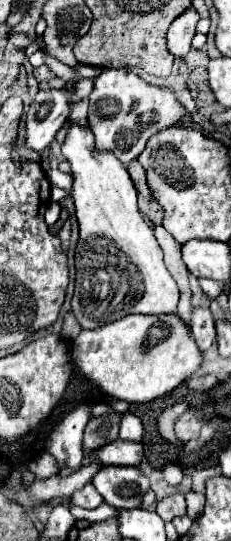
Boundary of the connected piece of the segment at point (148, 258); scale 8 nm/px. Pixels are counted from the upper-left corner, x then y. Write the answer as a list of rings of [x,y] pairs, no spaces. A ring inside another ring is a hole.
[[[69,125],[69,135],[63,143],[63,155],[71,163],[73,189],[63,191],[53,187],[55,201],[73,197],[77,221],[79,221],[79,245],[75,251],[75,295],[71,299],[71,311],[77,317],[83,329],[97,329],[105,325],[109,319],[121,319],[127,313],[143,313],[143,315],[167,315],[177,313],[179,303],[179,287],[171,273],[163,263],[163,251],[153,235],[149,223],[141,217],[137,209],[137,191],[127,173],[127,167],[119,163],[119,159],[111,151],[99,151],[95,145],[95,137],[89,127]]]

